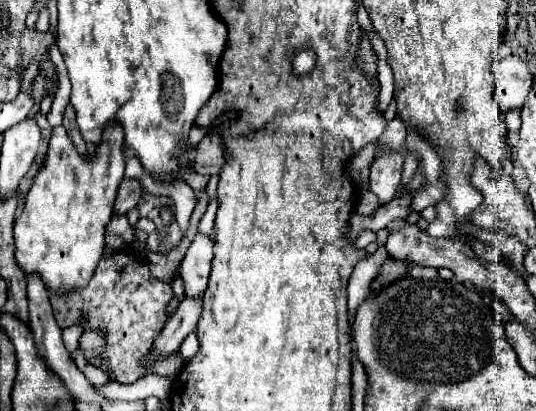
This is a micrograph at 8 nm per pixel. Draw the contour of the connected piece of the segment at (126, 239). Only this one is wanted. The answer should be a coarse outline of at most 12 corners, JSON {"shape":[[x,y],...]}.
{"shape":[[114,215],[106,231],[106,247],[122,251],[134,241],[126,215]]}

